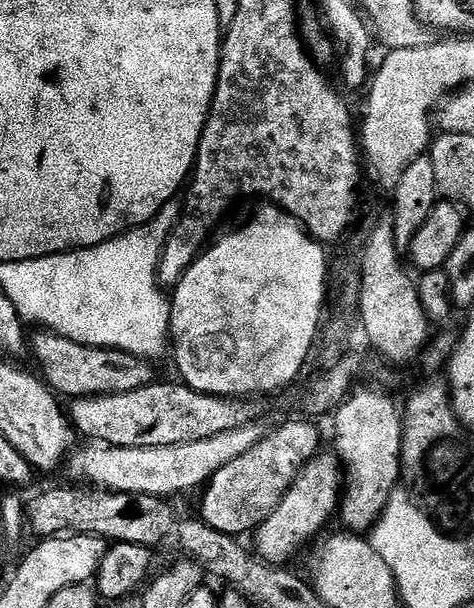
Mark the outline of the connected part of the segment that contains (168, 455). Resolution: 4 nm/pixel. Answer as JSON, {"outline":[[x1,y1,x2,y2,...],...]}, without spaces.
{"outline":[[258,420,243,428,231,428,231,432,219,432,217,436,191,440,187,444,139,448,89,444,86,450,78,449,68,459,67,470,69,466,71,473,89,481,86,483,102,490,111,490,114,494,146,494,169,500,172,499,172,494,181,494,196,486,204,487,215,476,215,472,219,472,219,468,231,464,231,460,243,456,243,452,250,448,255,448,255,444,259,444,259,440,263,440,267,433,267,426,263,423,264,421]]}

